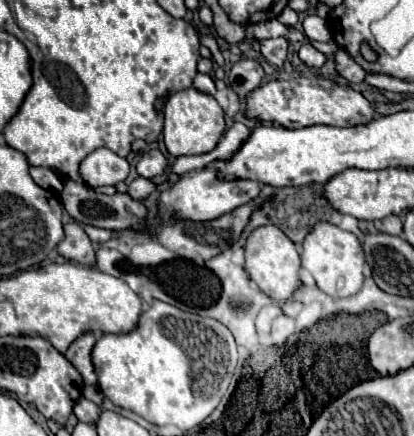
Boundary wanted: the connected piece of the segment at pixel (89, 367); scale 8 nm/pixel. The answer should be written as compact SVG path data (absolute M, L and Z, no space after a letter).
M85 333L83 337L79 337L65 353L65 357L75 365L75 369L81 373L85 385L97 385L97 375L93 369L93 361L91 361L91 351L95 345L97 337L93 333Z

